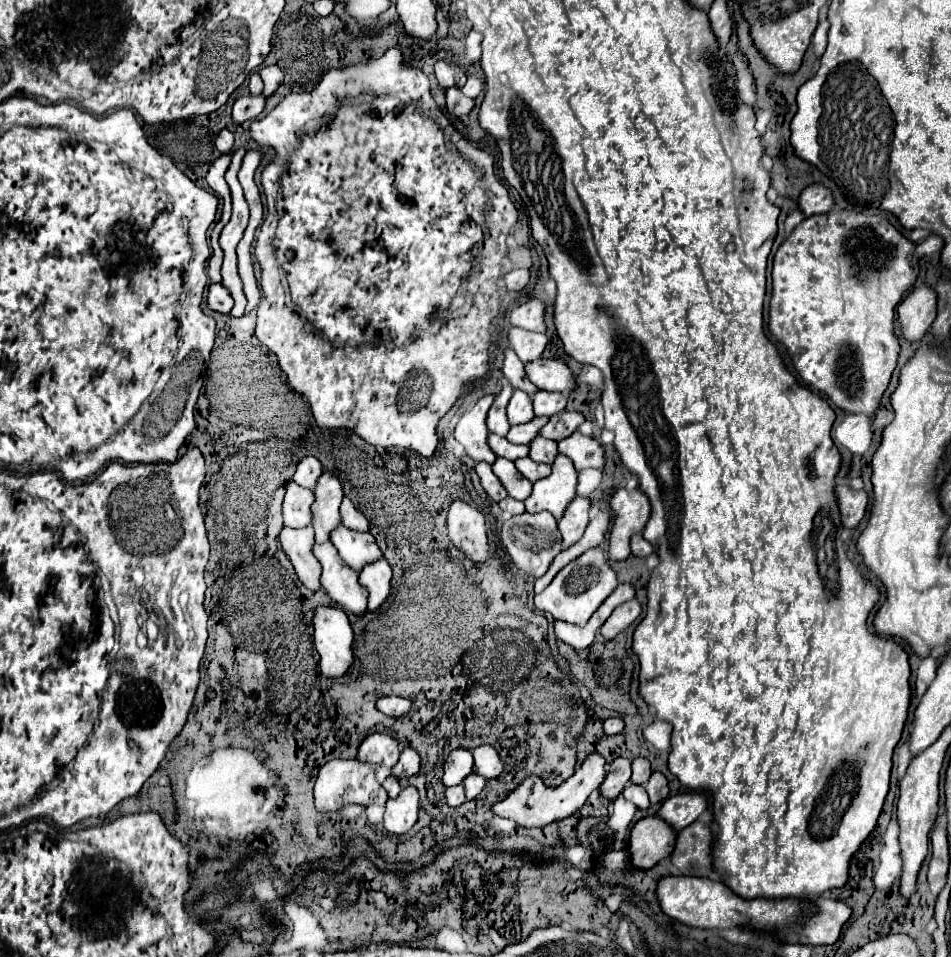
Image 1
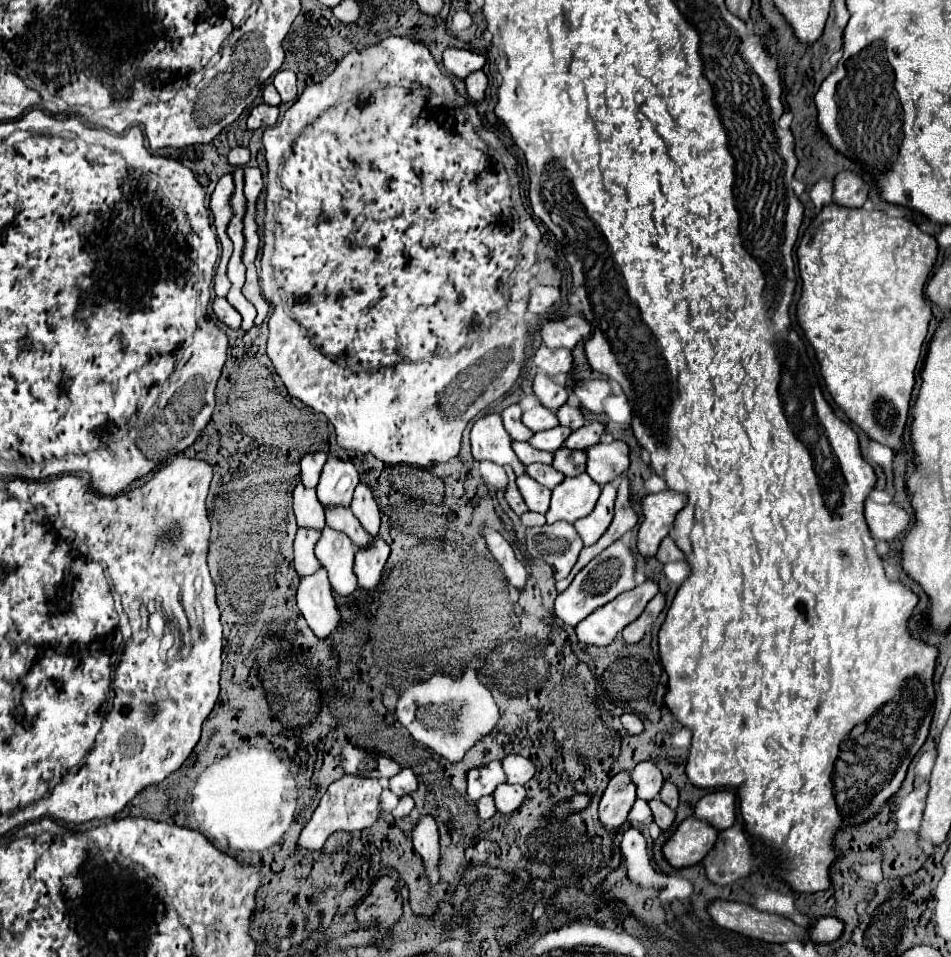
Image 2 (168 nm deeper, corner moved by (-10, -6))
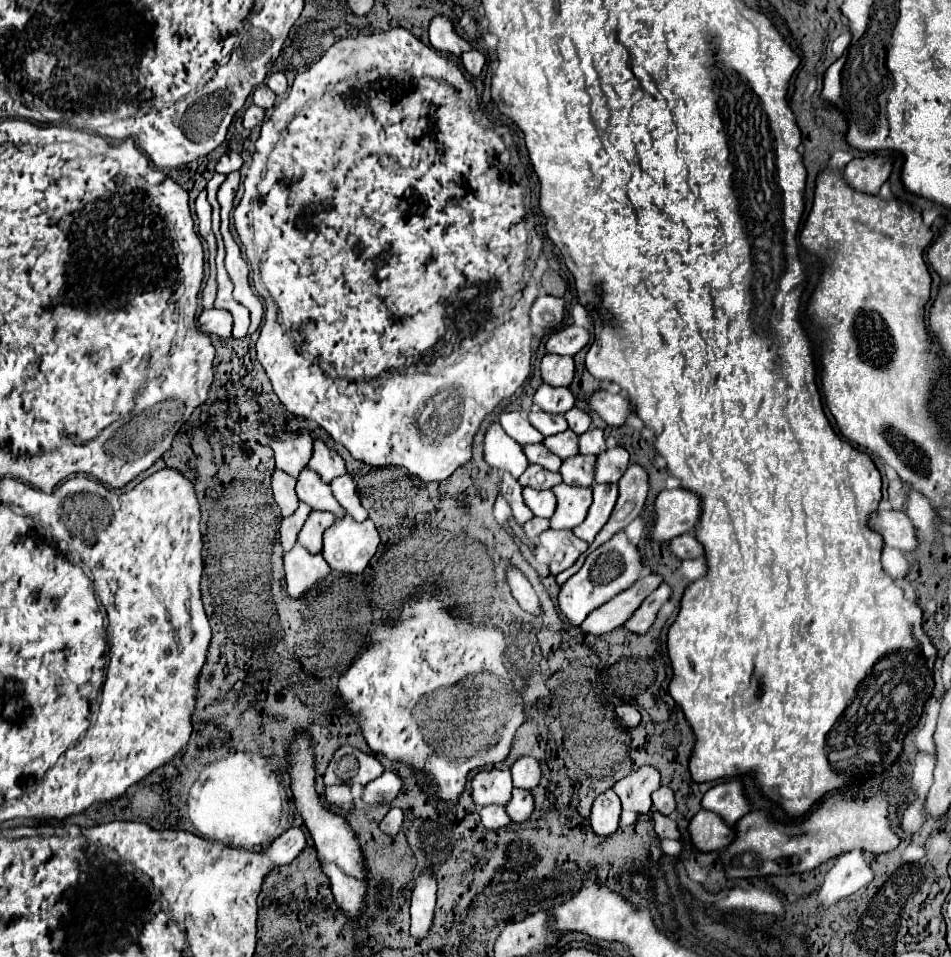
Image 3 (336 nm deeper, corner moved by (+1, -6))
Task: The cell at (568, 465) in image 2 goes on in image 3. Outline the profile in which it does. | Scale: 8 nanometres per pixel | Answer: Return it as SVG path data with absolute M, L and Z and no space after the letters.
M570 456L566 460L562 460L560 470L562 480L566 484L576 484L576 486L592 486L594 482L594 456Z

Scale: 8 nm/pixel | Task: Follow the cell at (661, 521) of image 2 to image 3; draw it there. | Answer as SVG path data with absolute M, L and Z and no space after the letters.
M684 488L662 490L654 500L652 542L668 542L684 532L692 532L700 514L700 498Z

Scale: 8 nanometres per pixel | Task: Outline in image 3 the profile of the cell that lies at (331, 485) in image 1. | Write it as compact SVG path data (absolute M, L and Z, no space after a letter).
M314 440L314 454L308 462L308 470L314 470L322 478L322 482L330 484L334 478L346 474L346 464L338 452L328 450L324 442Z

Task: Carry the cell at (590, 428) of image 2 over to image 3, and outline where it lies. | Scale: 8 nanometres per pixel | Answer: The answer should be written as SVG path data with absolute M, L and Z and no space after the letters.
M590 428L578 436L578 452L580 454L600 454L604 450L604 432L598 428Z

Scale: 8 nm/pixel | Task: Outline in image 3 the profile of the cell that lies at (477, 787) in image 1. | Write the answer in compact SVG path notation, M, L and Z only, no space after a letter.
M514 788L512 790L512 798L510 802L504 806L506 814L512 818L512 822L524 822L526 818L530 818L532 810L534 810L534 802L532 802L532 794L528 790L520 790Z

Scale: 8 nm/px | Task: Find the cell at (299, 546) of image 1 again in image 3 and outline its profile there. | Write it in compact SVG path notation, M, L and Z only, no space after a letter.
M300 502L298 510L290 518L284 518L282 520L282 524L280 524L280 542L282 542L284 552L290 552L294 548L294 542L298 538L298 532L302 530L302 526L308 520L310 512L312 512L310 506L306 506L306 504Z

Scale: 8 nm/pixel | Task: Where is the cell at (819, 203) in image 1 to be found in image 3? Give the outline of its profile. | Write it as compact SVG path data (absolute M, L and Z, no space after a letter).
M854 158L842 170L842 178L850 188L864 194L878 194L880 186L886 182L892 164L886 158Z

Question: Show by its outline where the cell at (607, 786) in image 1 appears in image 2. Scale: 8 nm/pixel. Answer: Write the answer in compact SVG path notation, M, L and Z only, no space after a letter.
M619 772L611 778L607 790L599 800L599 822L605 828L619 828L635 802L635 784L629 772Z

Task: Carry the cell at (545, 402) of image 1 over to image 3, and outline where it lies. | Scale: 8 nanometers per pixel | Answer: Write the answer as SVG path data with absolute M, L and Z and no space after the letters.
M572 408L568 412L564 412L564 418L568 422L568 428L576 434L582 434L584 430L590 428L590 416L578 408Z

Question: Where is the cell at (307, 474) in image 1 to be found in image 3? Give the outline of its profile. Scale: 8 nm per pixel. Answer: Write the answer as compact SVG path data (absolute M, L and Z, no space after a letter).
M278 432L278 438L272 442L272 450L276 468L284 470L292 478L298 478L298 474L308 466L312 458L312 438L306 432Z

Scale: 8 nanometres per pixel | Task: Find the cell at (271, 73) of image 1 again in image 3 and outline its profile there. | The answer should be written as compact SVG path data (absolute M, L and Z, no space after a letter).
M274 72L270 78L268 78L268 88L276 94L276 96L282 96L284 92L286 92L286 88L288 88L288 84L286 84L286 76L282 74L282 72Z

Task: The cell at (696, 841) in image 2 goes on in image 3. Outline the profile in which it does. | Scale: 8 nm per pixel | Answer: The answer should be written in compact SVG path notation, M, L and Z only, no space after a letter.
M700 810L688 824L692 846L698 852L722 850L734 840L734 828L726 826L722 818L714 812Z

